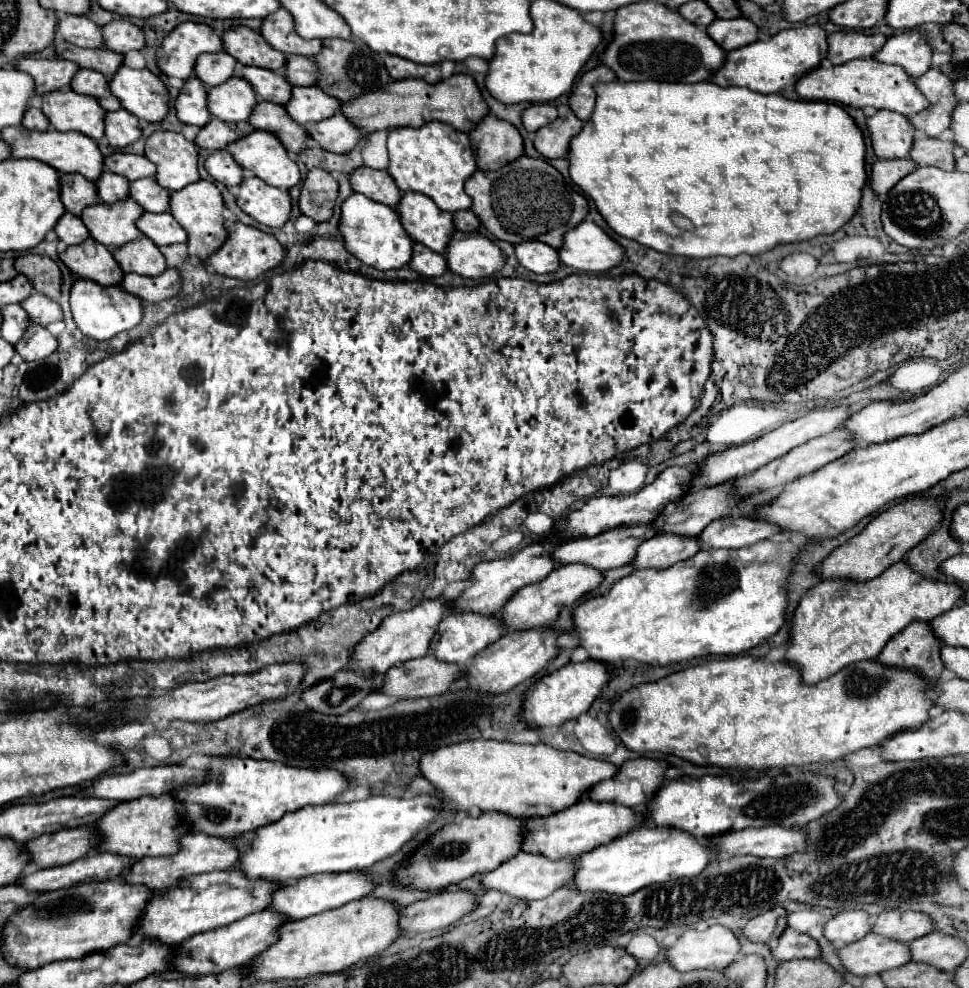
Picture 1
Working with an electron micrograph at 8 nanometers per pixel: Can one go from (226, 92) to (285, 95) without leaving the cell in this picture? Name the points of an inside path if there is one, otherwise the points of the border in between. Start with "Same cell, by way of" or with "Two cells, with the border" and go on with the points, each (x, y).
Two cells, with the border (239, 76), (253, 85), (255, 93), (257, 93), (258, 102)

